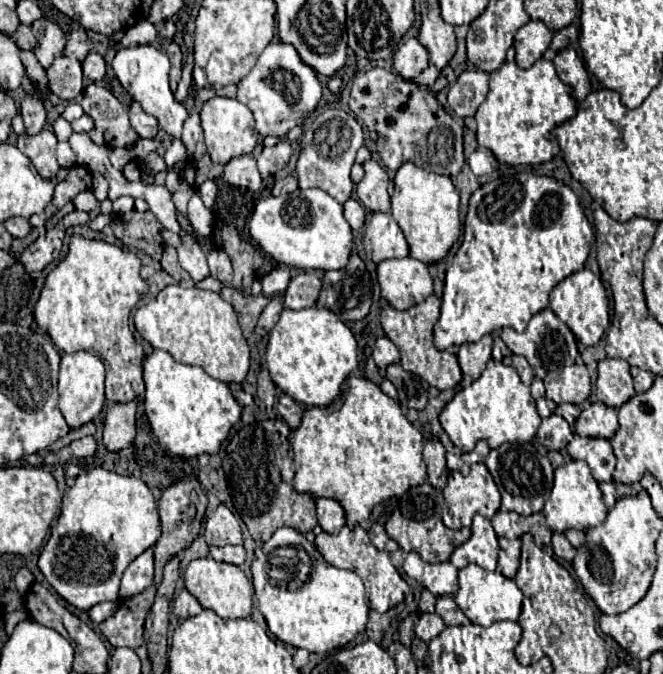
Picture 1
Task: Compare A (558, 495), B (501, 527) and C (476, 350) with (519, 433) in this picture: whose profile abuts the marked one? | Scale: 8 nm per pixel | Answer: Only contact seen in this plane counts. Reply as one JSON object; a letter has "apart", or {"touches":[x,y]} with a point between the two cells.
{"A":"apart","B":"apart","C":{"touches":[484,368]}}

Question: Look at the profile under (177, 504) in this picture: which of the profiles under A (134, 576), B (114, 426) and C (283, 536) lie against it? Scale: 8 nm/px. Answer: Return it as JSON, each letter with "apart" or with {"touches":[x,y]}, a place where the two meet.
{"A":{"touches":[152,556]},"B":"apart","C":"apart"}

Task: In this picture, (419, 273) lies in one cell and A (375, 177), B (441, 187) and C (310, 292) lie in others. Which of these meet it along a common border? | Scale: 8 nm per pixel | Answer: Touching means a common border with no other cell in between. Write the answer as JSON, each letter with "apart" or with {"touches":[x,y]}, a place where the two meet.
{"A":"apart","B":{"touches":[418,260]},"C":"apart"}

